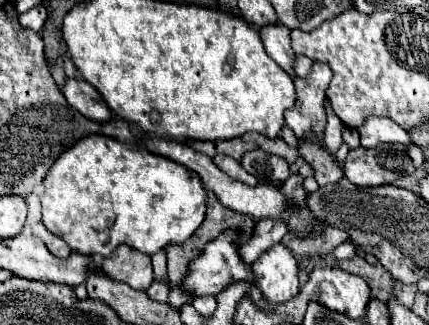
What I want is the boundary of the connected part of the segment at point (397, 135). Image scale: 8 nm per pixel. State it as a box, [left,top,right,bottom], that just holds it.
[359,117,411,149]

